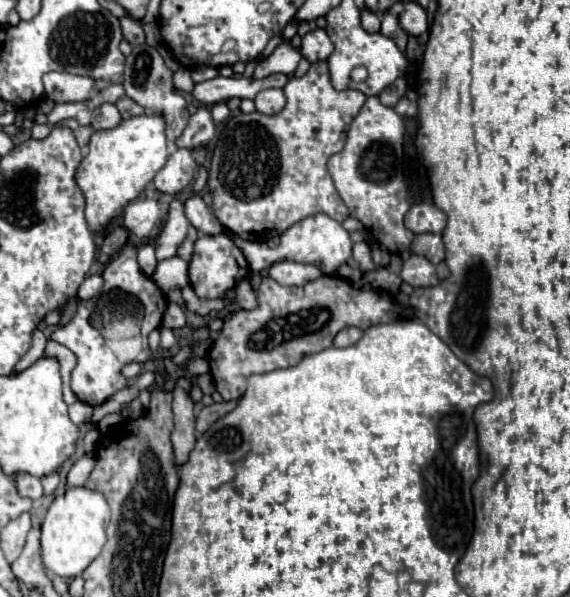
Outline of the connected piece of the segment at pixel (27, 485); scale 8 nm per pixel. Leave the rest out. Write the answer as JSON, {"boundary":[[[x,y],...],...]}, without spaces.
{"boundary":[[[18,474],[18,476],[16,476],[16,488],[18,488],[18,494],[20,494],[20,496],[26,496],[26,498],[30,498],[30,500],[42,498],[42,484],[40,484],[40,480],[36,480],[34,476]]]}

